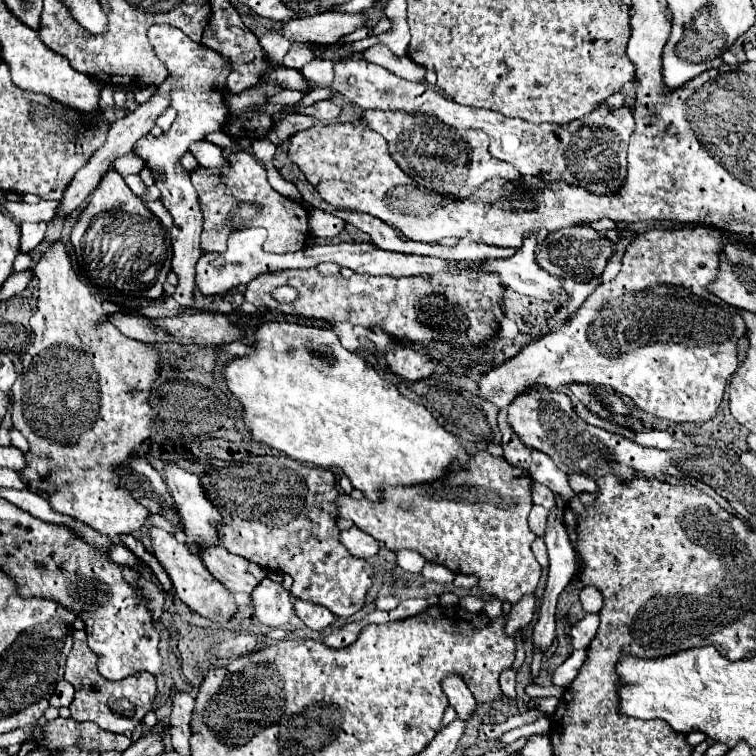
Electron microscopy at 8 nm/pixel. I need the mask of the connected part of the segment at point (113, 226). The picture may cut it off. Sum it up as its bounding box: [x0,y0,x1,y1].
[71,168,171,304]

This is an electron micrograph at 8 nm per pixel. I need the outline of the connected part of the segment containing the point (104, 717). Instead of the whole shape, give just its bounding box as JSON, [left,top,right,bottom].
[65,636,157,734]

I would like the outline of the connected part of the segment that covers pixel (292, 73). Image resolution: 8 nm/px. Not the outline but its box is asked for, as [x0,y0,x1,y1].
[271,68,307,92]

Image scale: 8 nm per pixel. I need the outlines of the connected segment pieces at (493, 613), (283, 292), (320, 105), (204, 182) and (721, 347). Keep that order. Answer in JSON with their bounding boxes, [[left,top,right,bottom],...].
[[483,598,503,620],[273,286,297,303],[299,100,339,122],[191,152,309,254],[479,226,745,422]]

